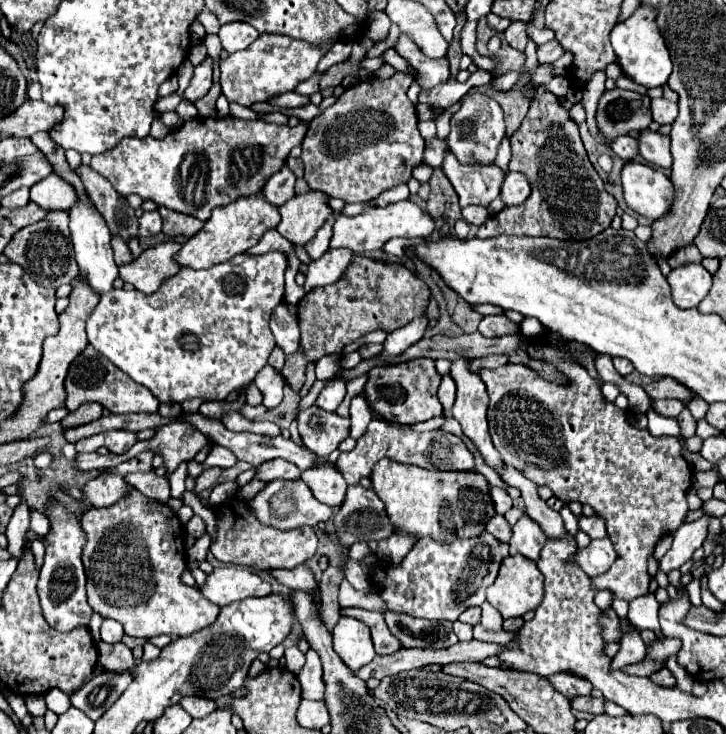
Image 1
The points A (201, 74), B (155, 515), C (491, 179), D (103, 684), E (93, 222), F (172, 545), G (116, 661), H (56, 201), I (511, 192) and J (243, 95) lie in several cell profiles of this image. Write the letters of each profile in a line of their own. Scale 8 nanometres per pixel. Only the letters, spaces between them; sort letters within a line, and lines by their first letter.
A
B F
C
D
E
G
H
I
J

